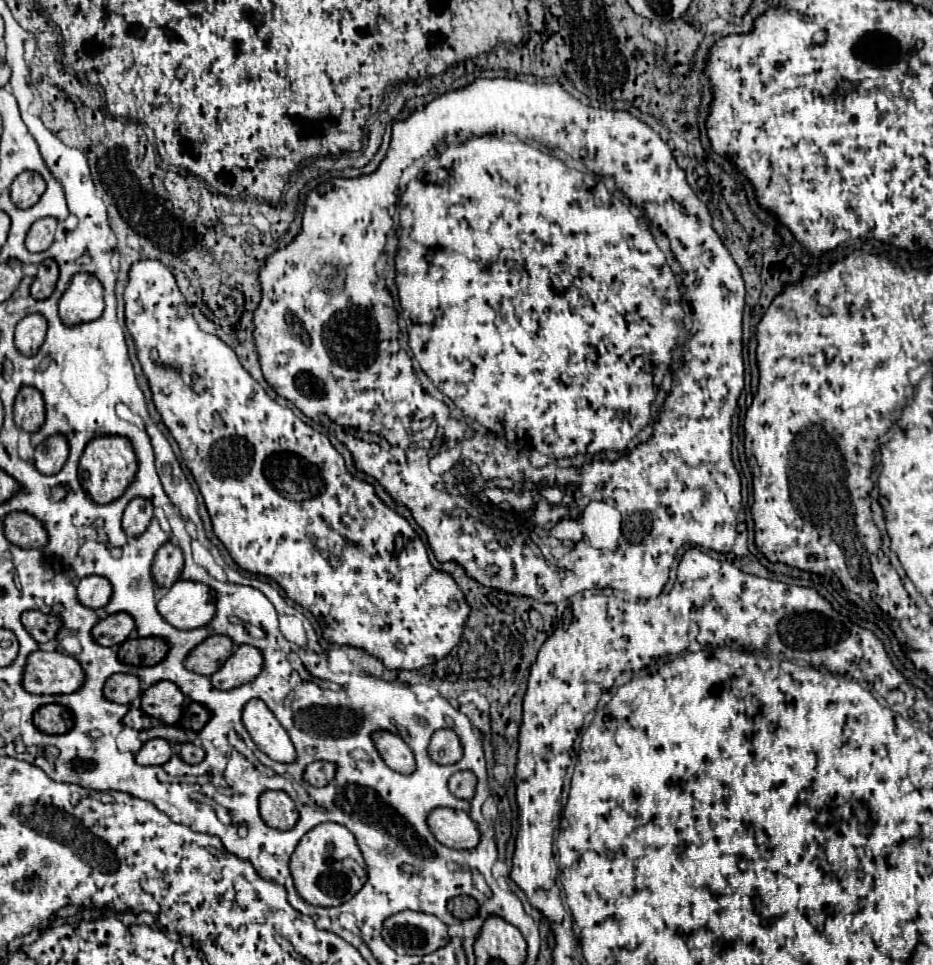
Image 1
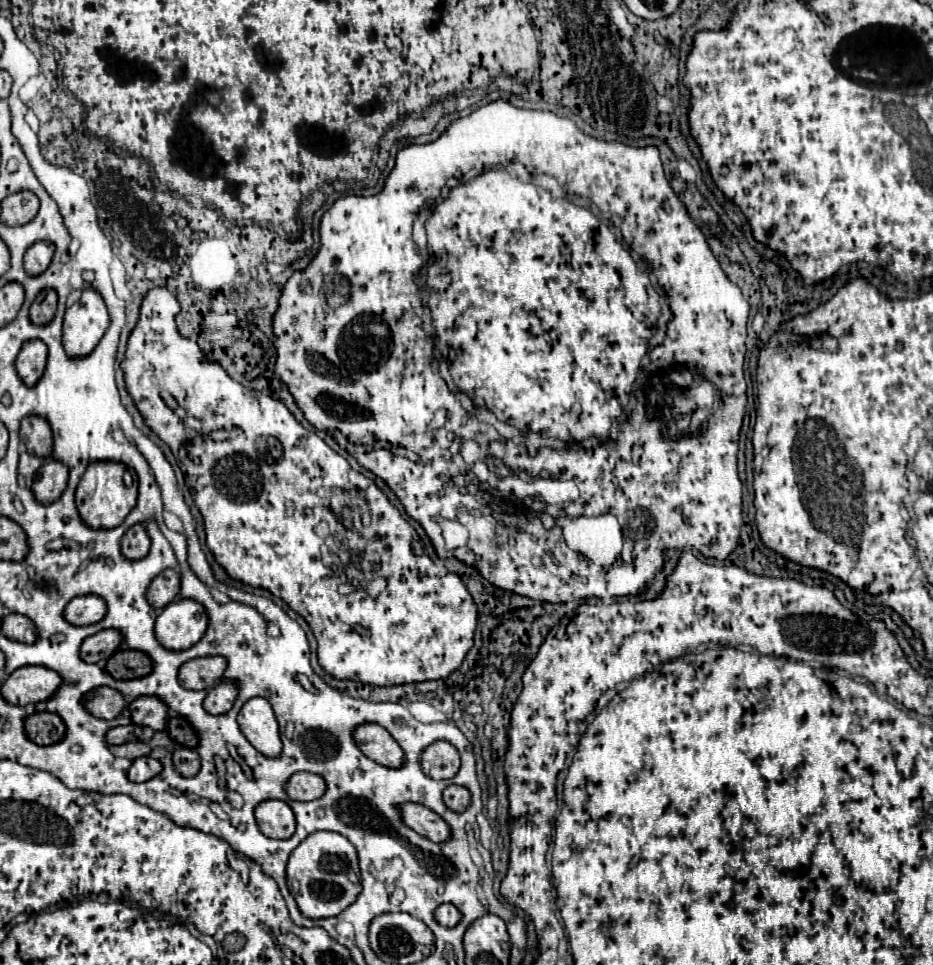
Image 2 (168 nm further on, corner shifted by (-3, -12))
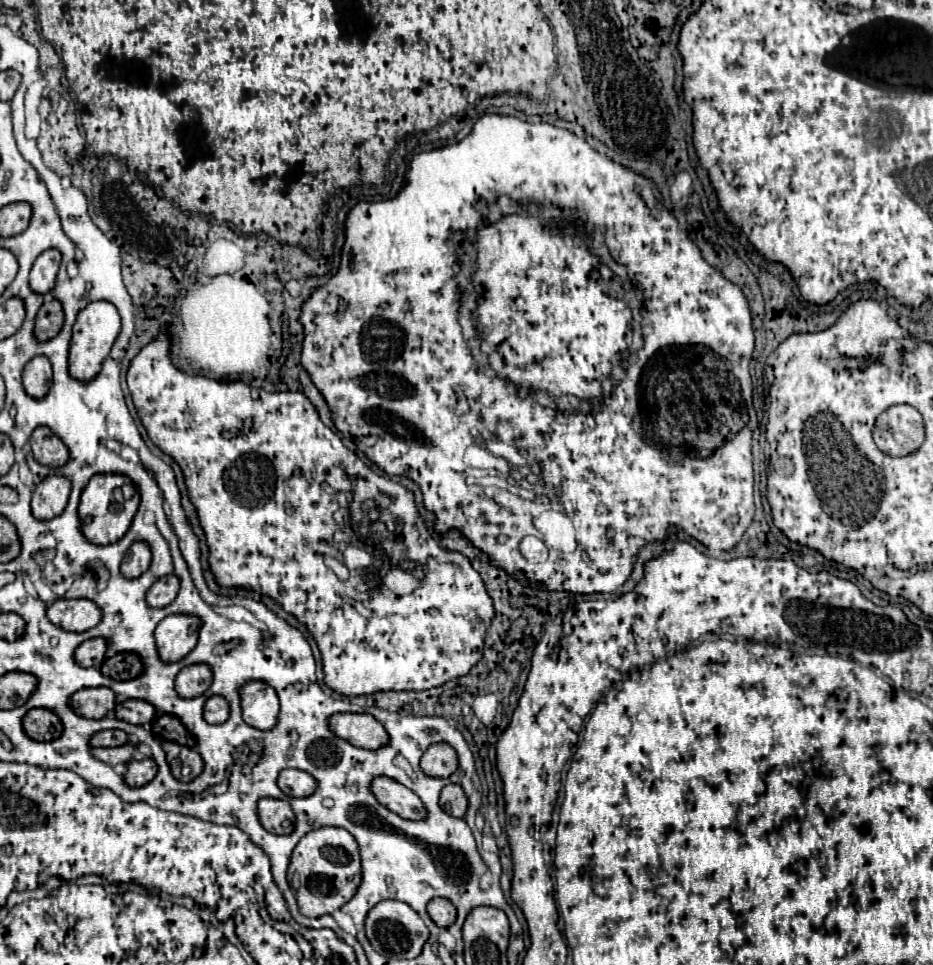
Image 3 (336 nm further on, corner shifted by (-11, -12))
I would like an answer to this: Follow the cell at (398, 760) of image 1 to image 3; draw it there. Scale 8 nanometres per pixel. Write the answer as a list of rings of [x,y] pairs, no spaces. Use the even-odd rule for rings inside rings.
[[[334,714],[330,728],[352,746],[366,750],[378,750],[390,740],[386,728],[372,714]]]

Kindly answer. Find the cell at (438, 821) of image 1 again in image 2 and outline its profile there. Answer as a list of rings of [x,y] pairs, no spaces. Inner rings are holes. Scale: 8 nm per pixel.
[[[404,802],[398,806],[402,822],[412,828],[414,832],[434,840],[434,842],[444,842],[450,838],[450,828],[448,824],[430,808],[414,802]]]

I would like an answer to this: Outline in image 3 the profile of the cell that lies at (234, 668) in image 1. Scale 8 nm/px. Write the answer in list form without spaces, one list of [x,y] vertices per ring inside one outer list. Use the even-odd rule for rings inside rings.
[[[210,696],[204,706],[204,720],[210,724],[220,724],[226,722],[230,716],[230,704],[224,696]]]

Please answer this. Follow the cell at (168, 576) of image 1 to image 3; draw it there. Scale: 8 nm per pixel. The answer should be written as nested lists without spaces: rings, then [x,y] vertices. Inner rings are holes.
[[[170,574],[170,576],[164,576],[160,580],[156,580],[152,584],[152,590],[148,590],[148,596],[146,596],[146,602],[148,606],[152,608],[162,608],[162,606],[168,606],[176,594],[180,590],[180,580],[176,574]]]

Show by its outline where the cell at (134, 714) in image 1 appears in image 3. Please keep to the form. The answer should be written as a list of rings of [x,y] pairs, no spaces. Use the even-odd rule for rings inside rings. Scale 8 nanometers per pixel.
[[[102,730],[92,736],[90,744],[110,748],[110,746],[124,746],[126,740],[128,740],[128,734],[124,730]]]

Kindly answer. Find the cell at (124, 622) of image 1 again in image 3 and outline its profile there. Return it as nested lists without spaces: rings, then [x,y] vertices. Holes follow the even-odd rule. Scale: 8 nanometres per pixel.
[[[92,638],[92,640],[86,640],[82,642],[78,648],[76,648],[76,662],[84,668],[92,666],[92,668],[100,668],[102,662],[104,662],[104,654],[108,650],[108,640],[106,638]]]

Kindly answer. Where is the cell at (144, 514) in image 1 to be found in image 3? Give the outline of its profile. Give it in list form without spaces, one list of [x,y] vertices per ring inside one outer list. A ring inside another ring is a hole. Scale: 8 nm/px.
[[[134,542],[128,548],[120,570],[126,578],[138,578],[142,572],[148,570],[150,560],[152,560],[152,552],[150,552],[148,544],[146,542]]]

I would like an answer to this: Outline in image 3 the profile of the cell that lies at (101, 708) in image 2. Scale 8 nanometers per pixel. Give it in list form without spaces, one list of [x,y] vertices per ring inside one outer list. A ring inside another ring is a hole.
[[[84,688],[70,698],[70,706],[84,718],[104,718],[116,706],[116,694],[110,688]]]

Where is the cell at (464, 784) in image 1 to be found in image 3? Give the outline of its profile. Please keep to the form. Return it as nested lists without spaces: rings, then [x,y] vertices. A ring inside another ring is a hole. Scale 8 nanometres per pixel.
[[[448,784],[448,786],[442,790],[442,794],[440,794],[440,806],[442,806],[448,814],[452,814],[452,816],[456,816],[456,818],[462,818],[462,816],[466,814],[466,810],[468,810],[468,798],[466,798],[462,786]]]

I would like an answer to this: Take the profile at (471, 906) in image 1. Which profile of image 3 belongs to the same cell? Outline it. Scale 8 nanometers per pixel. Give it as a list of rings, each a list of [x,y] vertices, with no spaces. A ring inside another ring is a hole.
[[[434,898],[428,904],[428,916],[434,920],[434,924],[438,924],[440,928],[448,928],[454,924],[456,920],[456,908],[452,906],[452,902],[444,900],[444,898]]]

